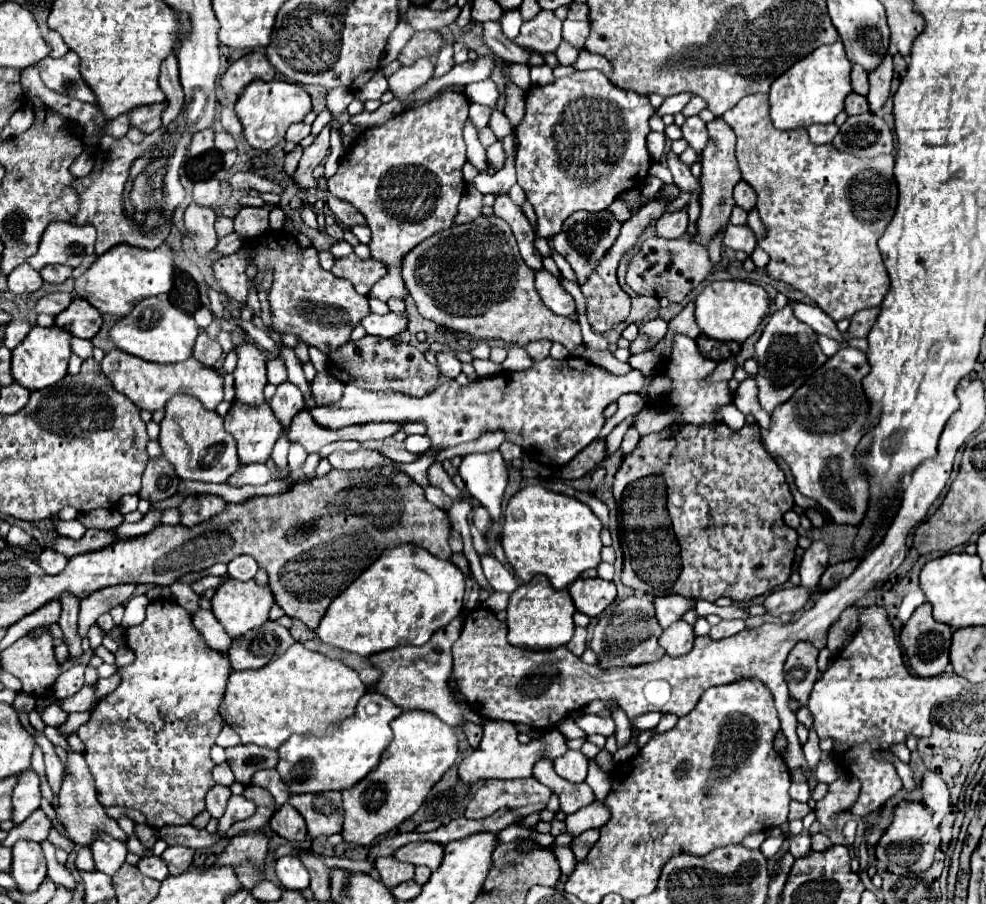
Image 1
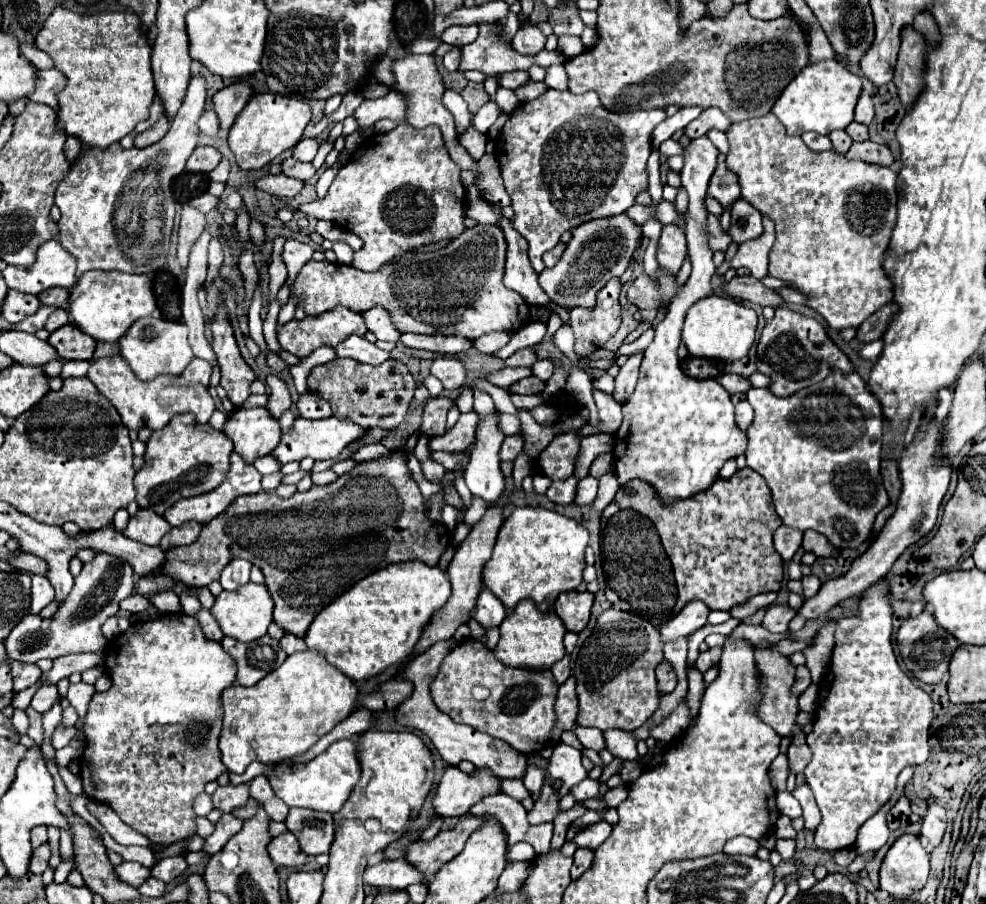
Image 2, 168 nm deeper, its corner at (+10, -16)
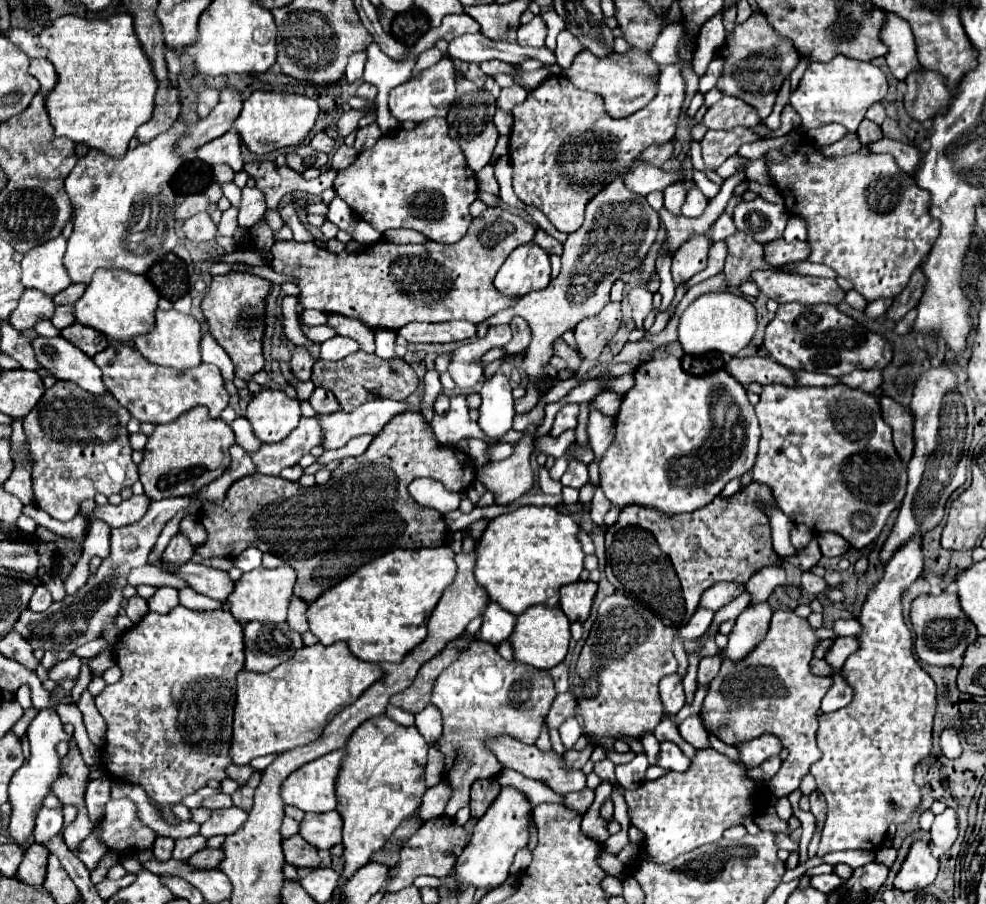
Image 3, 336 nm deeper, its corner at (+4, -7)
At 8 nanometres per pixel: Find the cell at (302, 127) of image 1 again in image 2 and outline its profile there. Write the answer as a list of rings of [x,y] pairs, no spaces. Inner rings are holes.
[[[305,138],[295,146],[293,158],[299,162],[311,162],[317,154],[317,148],[319,148],[319,142],[315,138]]]

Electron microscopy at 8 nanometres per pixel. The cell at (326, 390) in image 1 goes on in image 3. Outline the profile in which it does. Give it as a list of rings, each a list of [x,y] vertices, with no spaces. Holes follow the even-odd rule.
[[[317,387],[313,393],[311,393],[311,399],[309,399],[311,407],[315,409],[317,415],[325,415],[325,413],[335,413],[339,409],[339,403],[335,399],[335,395],[323,387]]]

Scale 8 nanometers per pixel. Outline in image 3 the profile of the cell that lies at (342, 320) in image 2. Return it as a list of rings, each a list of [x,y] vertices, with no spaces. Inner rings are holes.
[[[327,313],[327,325],[331,329],[335,329],[339,335],[345,335],[345,337],[351,337],[351,339],[359,341],[359,345],[365,353],[375,351],[373,329],[367,327],[361,319],[345,317],[345,315],[337,315],[337,313]]]

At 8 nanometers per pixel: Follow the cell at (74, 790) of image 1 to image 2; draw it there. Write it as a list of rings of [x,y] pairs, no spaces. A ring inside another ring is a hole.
[[[47,844],[35,848],[33,854],[31,854],[31,868],[29,868],[29,872],[31,874],[43,874],[43,870],[49,866],[49,856],[51,856],[51,850],[49,850]]]

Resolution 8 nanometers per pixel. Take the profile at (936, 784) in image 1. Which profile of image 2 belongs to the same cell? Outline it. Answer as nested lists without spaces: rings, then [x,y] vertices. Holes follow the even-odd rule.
[[[929,804],[929,812],[921,822],[921,838],[931,846],[939,846],[945,834],[945,824],[945,808],[939,804]]]

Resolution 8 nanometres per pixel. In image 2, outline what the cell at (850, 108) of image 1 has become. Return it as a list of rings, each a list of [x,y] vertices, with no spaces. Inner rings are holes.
[[[851,122],[851,124],[847,126],[847,134],[849,134],[855,142],[863,142],[863,140],[869,138],[867,126],[863,126],[863,124],[859,124],[859,122]]]

